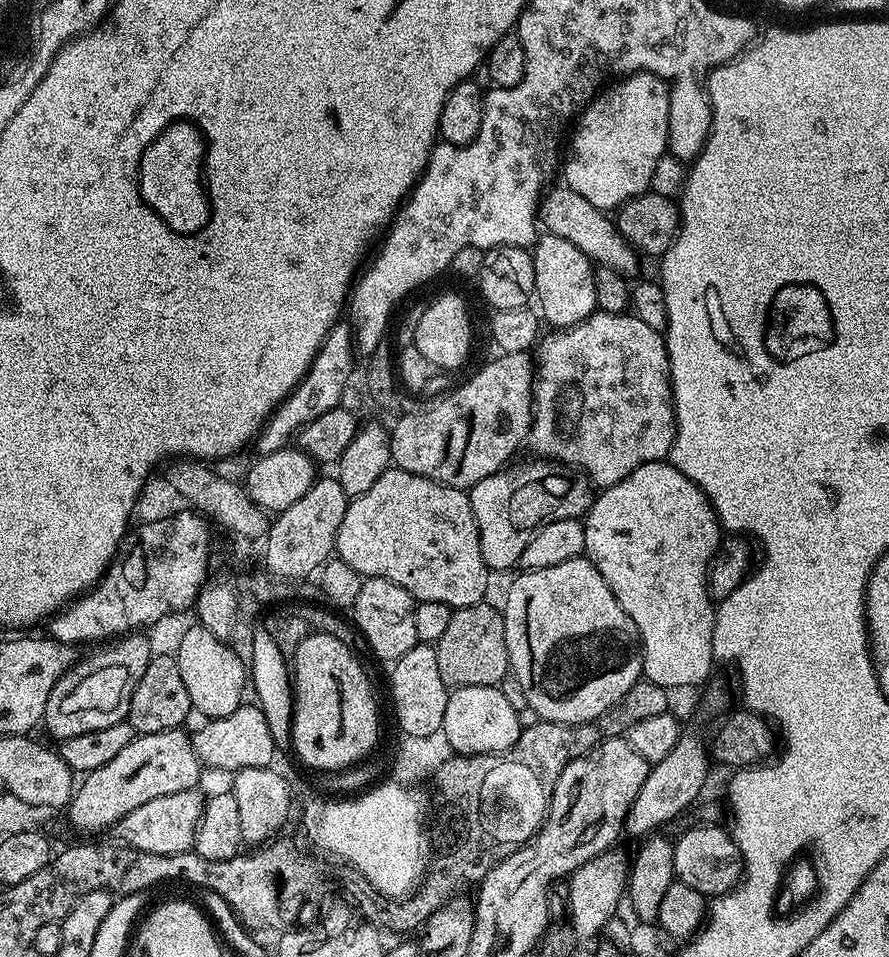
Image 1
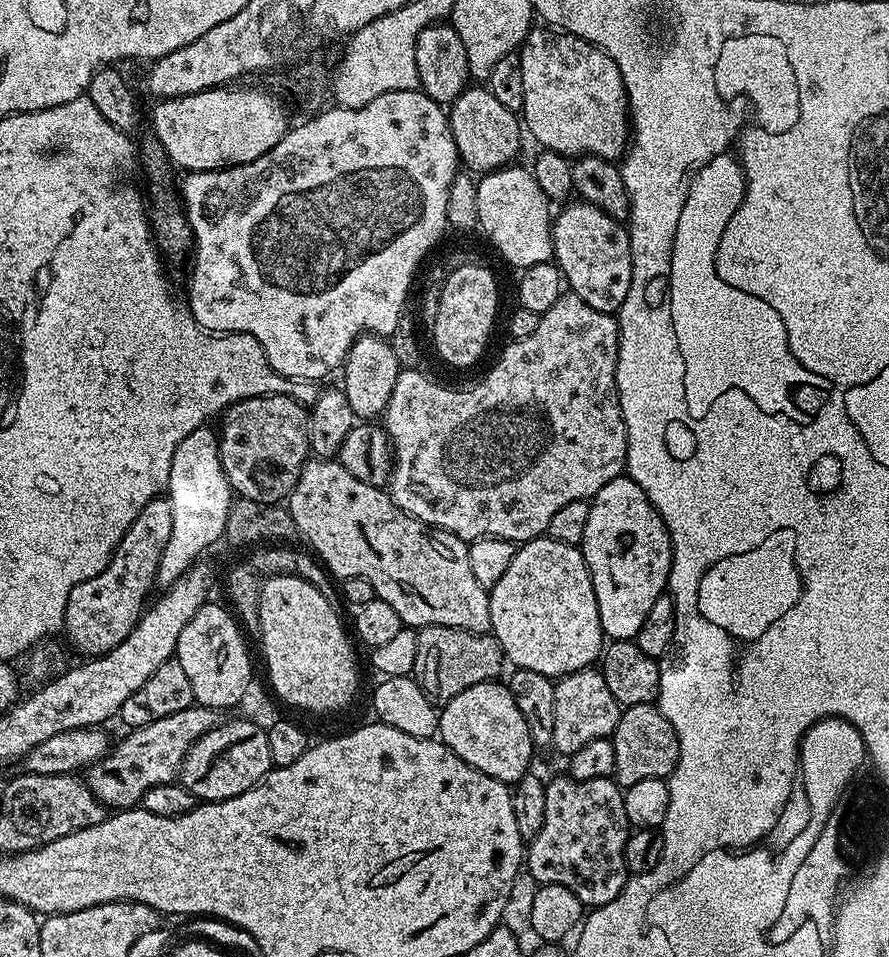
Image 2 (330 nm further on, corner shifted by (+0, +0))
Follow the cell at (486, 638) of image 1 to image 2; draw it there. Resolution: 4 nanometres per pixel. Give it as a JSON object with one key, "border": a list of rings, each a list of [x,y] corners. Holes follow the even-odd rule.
{"border":[[[430,626],[417,631],[418,654],[414,654],[414,670],[412,676],[420,683],[420,689],[434,702],[446,702],[454,698],[454,694],[462,694],[462,690],[470,690],[470,686],[478,686],[478,682],[496,680],[500,667],[505,667],[504,651],[495,636],[482,632],[467,632],[461,628],[450,626]]]}

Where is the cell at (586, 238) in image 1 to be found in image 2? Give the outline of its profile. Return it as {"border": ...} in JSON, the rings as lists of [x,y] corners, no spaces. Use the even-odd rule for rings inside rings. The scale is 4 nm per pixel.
{"border":[[[469,86],[464,89],[462,94],[458,94],[458,98],[452,101],[447,109],[448,125],[452,131],[454,138],[454,146],[456,147],[456,155],[459,163],[463,165],[469,173],[483,174],[493,172],[496,168],[506,168],[513,163],[512,160],[520,152],[520,132],[522,136],[522,124],[518,119],[517,113],[506,110],[506,106],[502,106],[502,102],[498,102],[498,98],[494,98],[494,94],[490,94],[487,86]]]}

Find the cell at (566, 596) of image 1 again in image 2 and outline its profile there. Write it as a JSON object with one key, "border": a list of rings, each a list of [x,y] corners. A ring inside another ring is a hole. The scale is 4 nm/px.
{"border":[[[545,534],[535,540],[523,541],[502,578],[488,594],[490,632],[502,646],[509,665],[535,670],[553,678],[569,676],[583,668],[593,667],[601,659],[606,647],[602,622],[598,618],[598,602],[594,598],[594,582],[577,545],[558,542]]]}

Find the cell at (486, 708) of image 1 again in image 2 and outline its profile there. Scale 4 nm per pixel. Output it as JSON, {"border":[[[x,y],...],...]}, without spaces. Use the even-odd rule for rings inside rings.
{"border":[[[496,680],[478,682],[478,686],[470,686],[470,690],[454,694],[454,698],[439,709],[439,714],[439,739],[454,750],[462,762],[509,786],[515,786],[520,779],[529,775],[534,745],[530,730],[518,711],[518,702],[514,702],[514,694],[507,683]]]}

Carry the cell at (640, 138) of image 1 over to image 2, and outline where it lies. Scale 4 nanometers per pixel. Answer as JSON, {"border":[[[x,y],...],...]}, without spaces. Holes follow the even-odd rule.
{"border":[[[533,27],[518,48],[526,90],[522,124],[527,135],[529,132],[540,143],[541,149],[554,151],[567,158],[597,156],[619,161],[630,143],[630,109],[626,86],[618,66],[614,66],[614,58],[607,56],[589,40],[579,40],[563,30],[539,27]]]}

